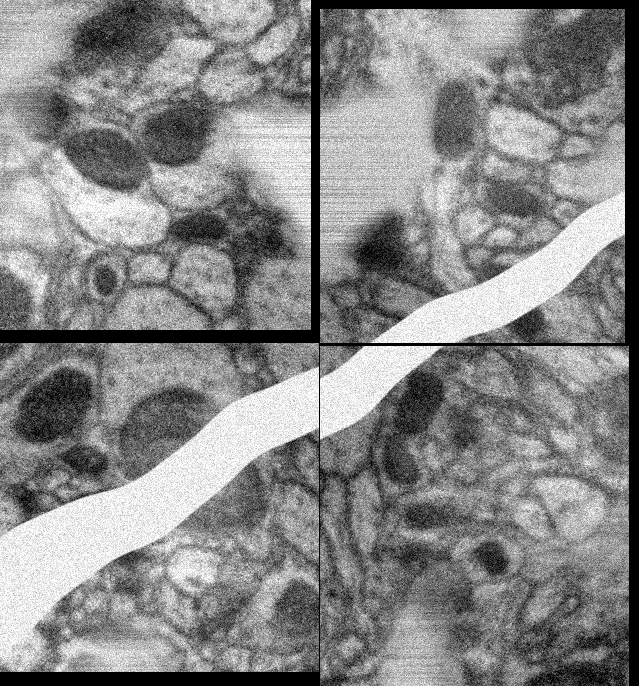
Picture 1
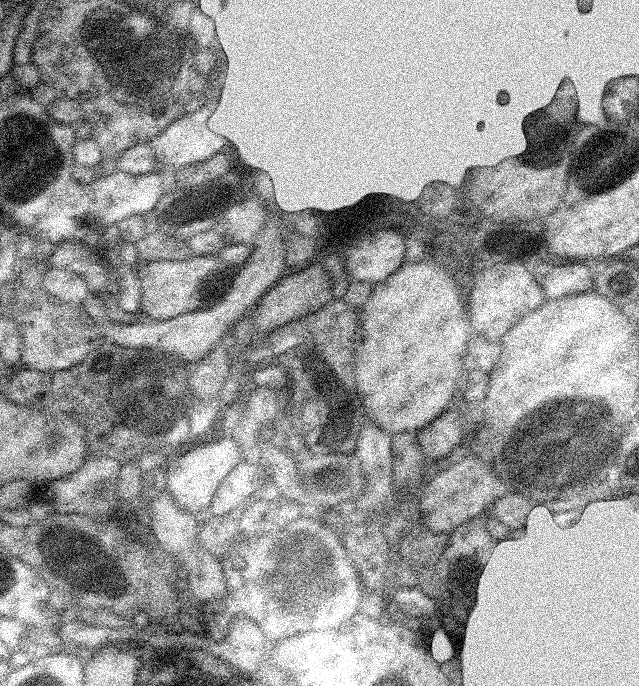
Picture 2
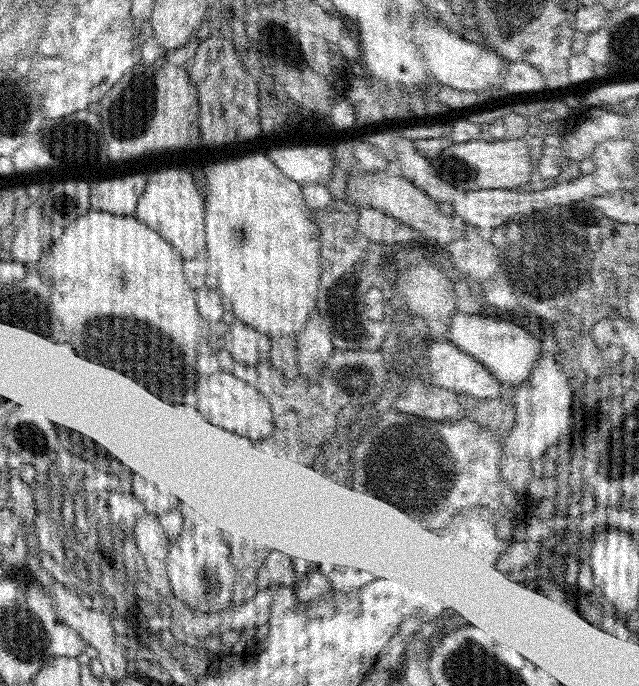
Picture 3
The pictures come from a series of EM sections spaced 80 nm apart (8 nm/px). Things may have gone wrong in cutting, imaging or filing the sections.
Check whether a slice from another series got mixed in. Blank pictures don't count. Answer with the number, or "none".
none

